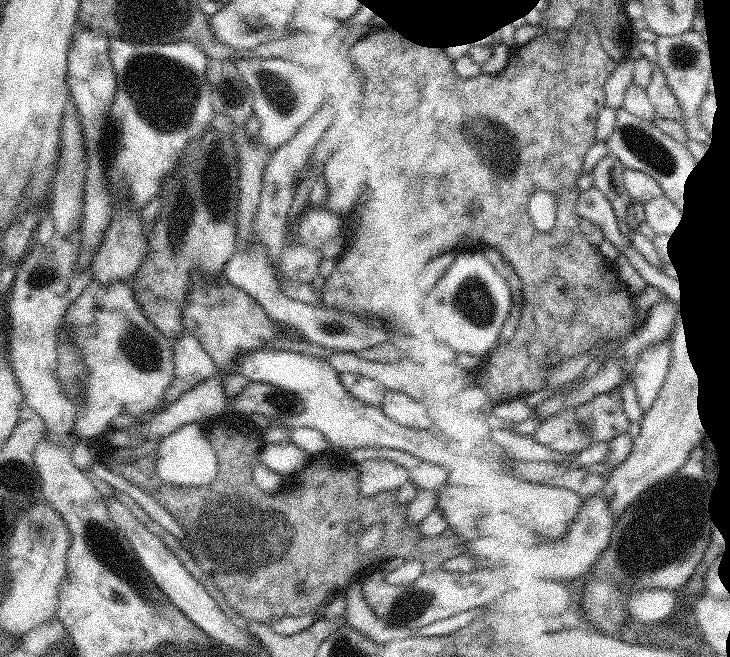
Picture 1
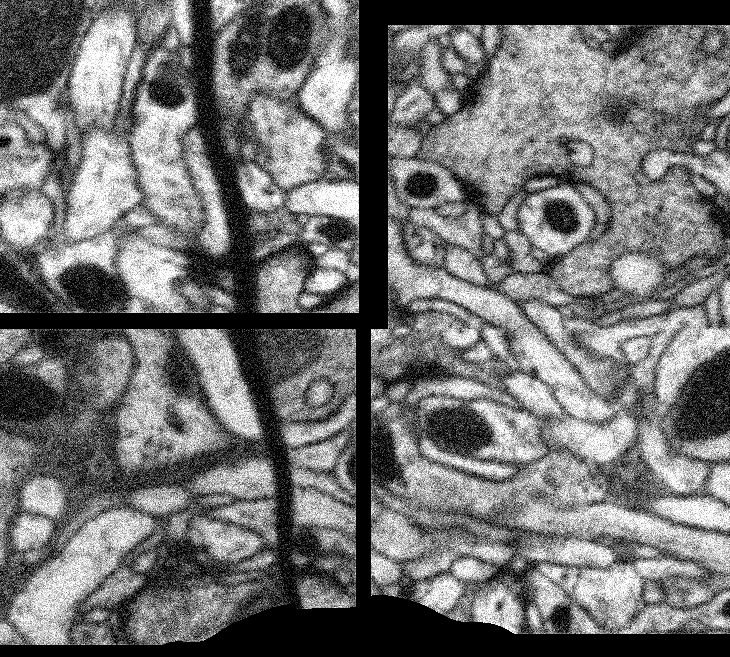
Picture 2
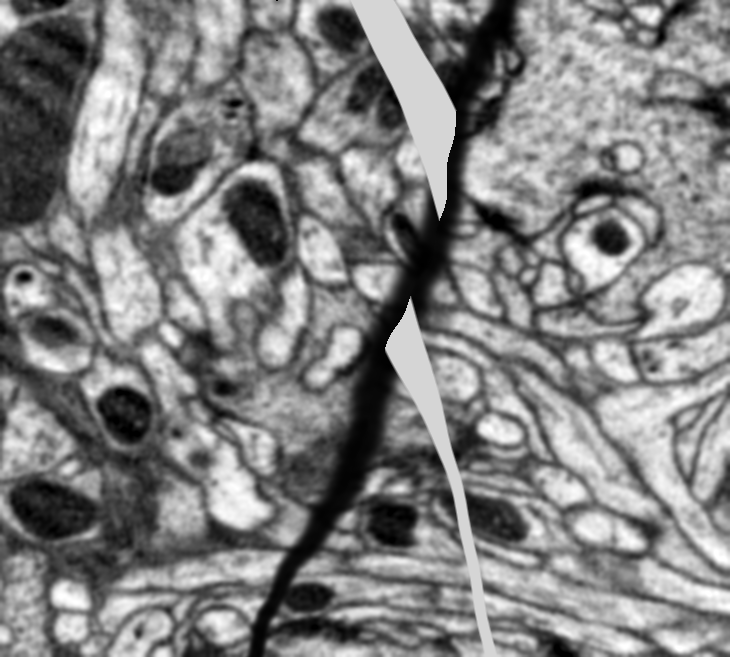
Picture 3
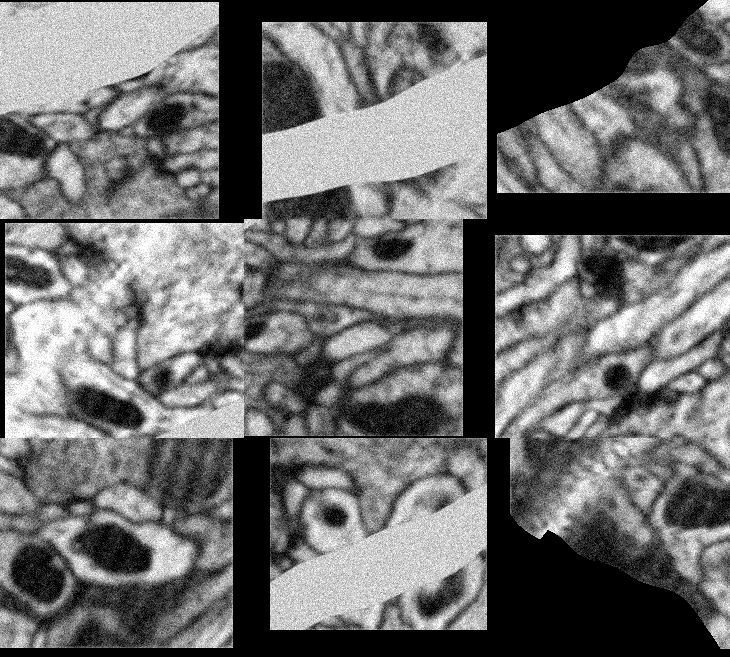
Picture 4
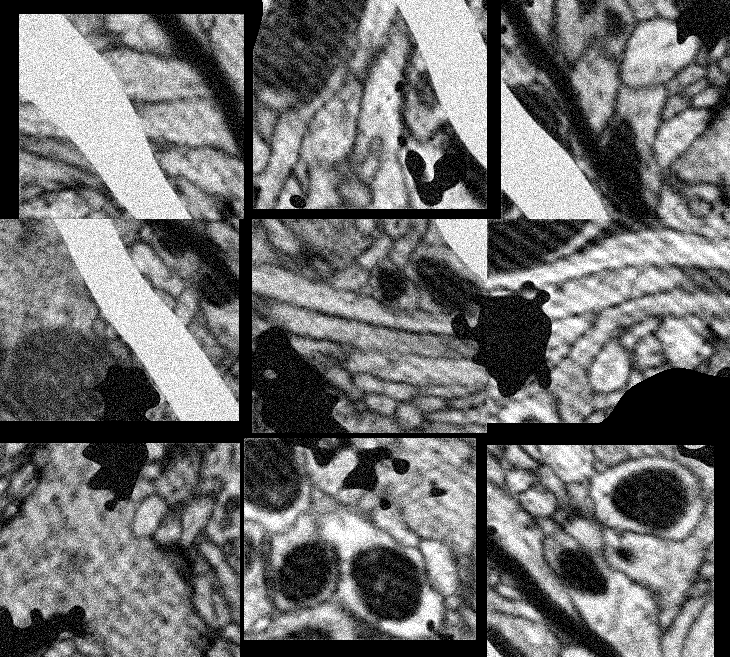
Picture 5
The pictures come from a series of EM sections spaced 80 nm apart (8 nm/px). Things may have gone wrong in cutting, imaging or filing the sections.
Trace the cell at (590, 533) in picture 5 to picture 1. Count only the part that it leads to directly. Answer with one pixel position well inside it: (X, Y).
(521, 447)

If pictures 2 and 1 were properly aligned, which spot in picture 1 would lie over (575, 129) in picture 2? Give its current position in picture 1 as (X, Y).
(465, 181)

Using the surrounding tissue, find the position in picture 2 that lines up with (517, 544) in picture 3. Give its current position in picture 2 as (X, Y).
(481, 451)

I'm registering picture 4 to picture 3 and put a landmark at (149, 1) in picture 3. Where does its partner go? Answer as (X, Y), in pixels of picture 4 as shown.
(536, 188)

